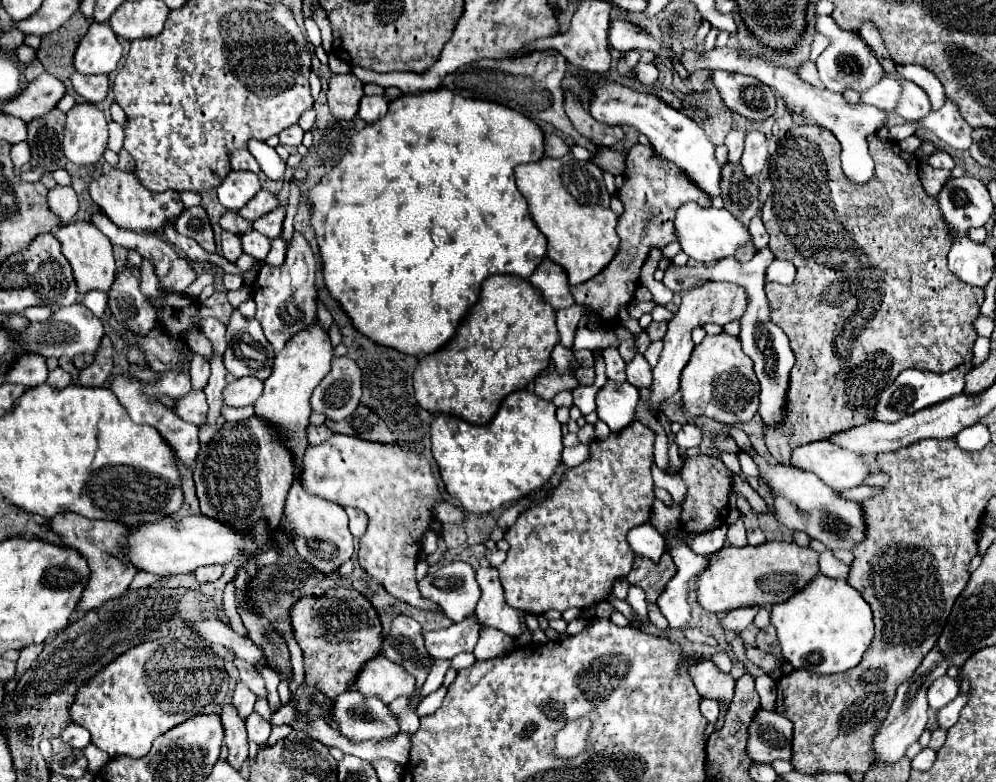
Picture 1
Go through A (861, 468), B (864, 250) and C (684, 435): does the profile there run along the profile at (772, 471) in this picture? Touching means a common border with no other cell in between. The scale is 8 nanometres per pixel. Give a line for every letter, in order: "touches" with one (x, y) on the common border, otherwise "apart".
A: touches (816, 475)
B: touches (782, 463)
C: apart

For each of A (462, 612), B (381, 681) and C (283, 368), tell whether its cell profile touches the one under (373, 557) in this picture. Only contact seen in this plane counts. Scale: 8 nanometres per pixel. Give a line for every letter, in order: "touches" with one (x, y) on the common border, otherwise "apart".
A: touches (425, 597)
B: apart
C: touches (302, 455)

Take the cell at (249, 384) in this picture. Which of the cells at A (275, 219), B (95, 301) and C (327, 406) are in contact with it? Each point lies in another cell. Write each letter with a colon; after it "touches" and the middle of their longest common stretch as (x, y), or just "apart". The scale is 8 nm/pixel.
A: apart
B: apart
C: apart

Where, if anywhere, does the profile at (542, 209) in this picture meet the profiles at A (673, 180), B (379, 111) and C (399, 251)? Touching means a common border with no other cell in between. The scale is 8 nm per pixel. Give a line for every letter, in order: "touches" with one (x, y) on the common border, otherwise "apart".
A: touches (610, 262)
B: apart
C: touches (527, 203)

